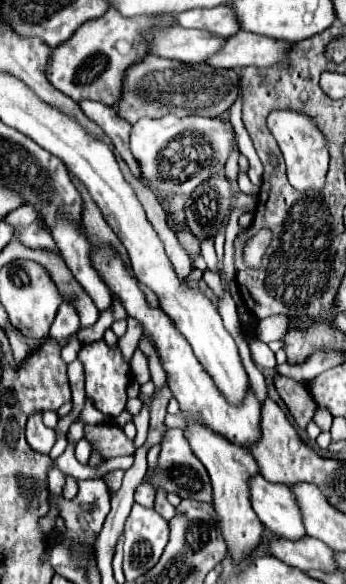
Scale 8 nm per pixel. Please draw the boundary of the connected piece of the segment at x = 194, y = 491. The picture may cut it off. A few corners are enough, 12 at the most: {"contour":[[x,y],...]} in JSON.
{"contour":[[181,429],[161,441],[155,481],[181,499],[213,503],[211,481]]}

